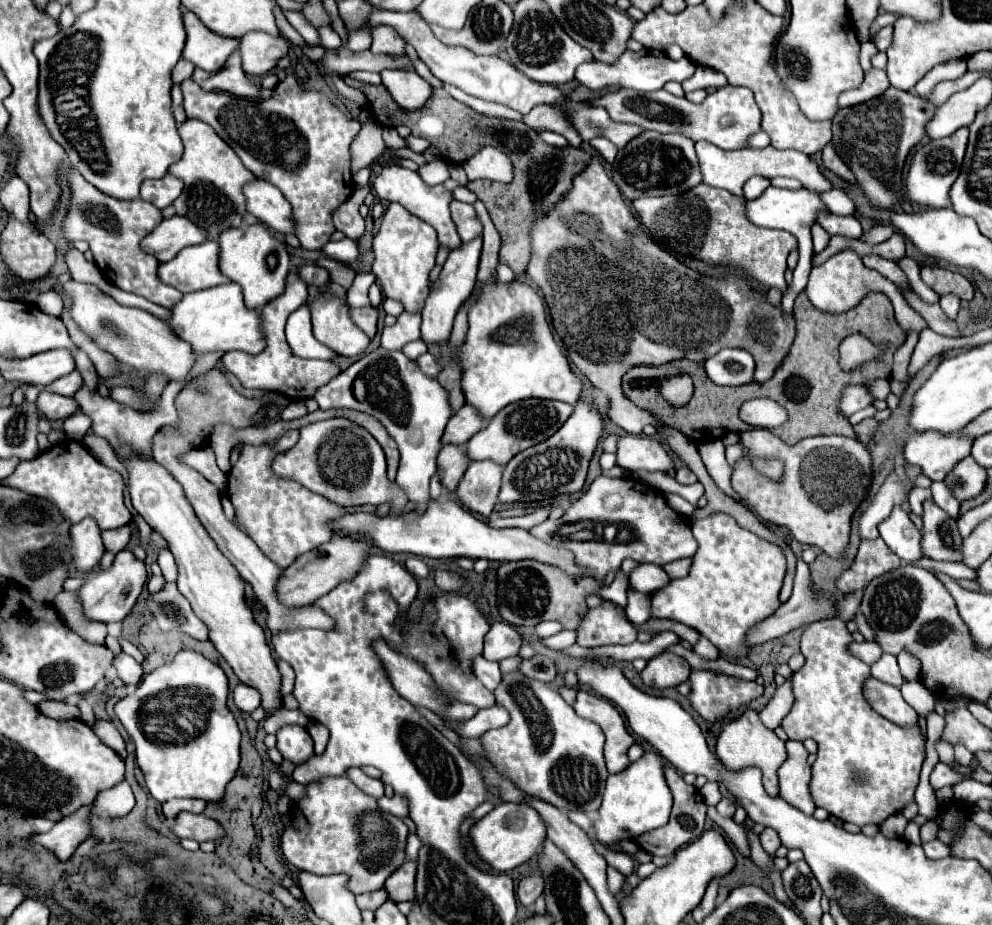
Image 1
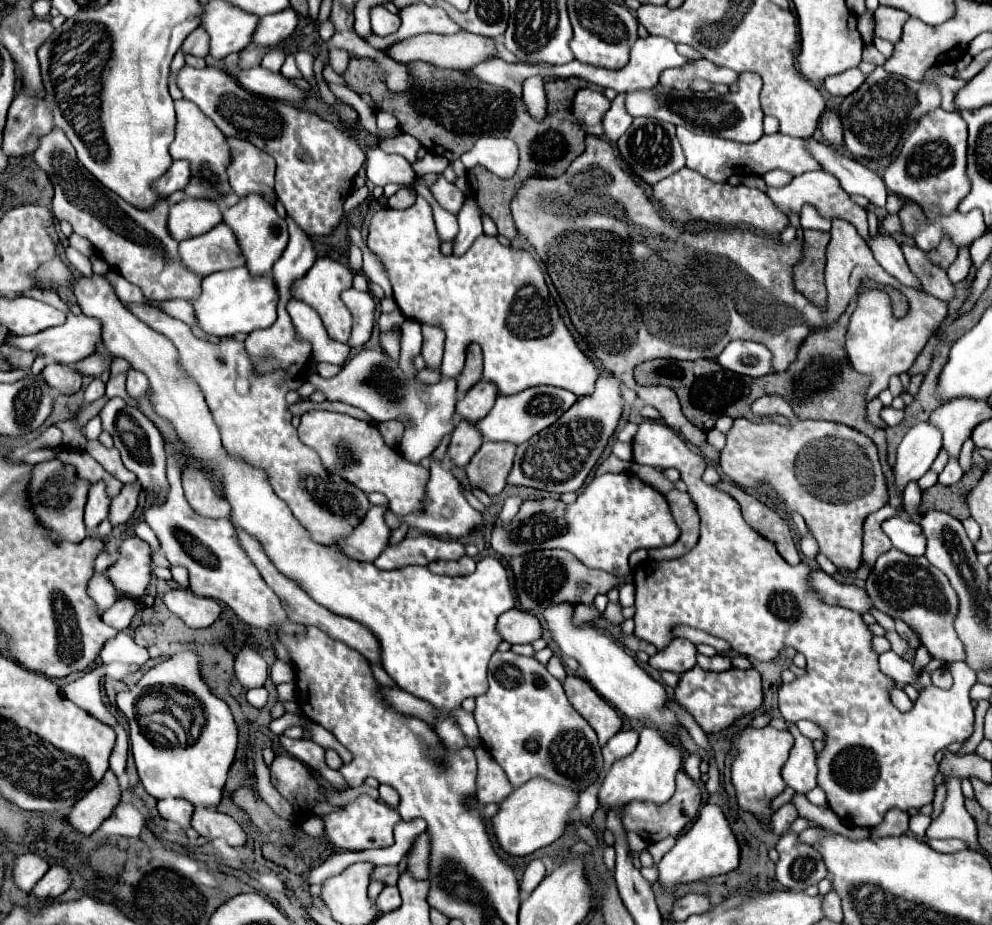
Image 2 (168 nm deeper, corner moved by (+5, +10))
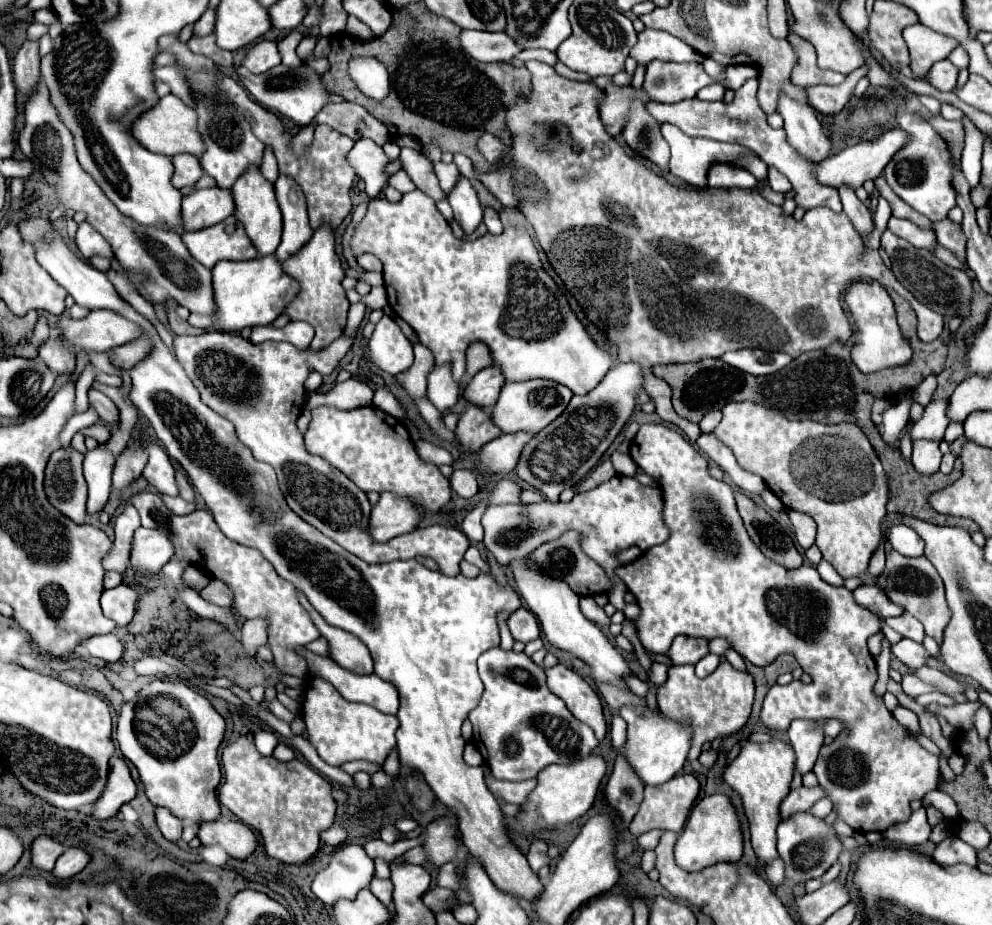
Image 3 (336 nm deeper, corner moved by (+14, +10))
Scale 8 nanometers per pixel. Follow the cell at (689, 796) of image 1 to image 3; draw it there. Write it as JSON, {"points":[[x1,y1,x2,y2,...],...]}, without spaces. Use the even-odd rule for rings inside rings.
{"points":[[676,774,672,780,668,780,662,786,646,786,644,788,644,800,640,804,638,814,634,816,632,824,630,824,630,834,640,836,646,830,658,828,658,830,672,830,672,832,680,832,684,828,684,822,690,814,690,808,694,804,694,800,698,798,700,792,700,782,696,780,694,774]]}

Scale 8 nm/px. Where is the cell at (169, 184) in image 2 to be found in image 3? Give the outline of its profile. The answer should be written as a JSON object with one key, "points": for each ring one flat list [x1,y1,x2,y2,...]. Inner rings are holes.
{"points":[[180,154,172,158,174,164,174,176,172,176,172,186,184,188,184,186,194,186,196,180,204,174,200,168,200,162,192,154]]}

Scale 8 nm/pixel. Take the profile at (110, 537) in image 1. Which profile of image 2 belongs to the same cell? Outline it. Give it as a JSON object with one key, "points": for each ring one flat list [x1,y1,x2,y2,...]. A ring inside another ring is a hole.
{"points":[[135,480,131,484,123,484,121,492,111,502,109,520,111,520,113,526,115,524,125,524,131,518,131,514,137,508,137,496,139,496,139,492,141,492,141,482,139,480]]}

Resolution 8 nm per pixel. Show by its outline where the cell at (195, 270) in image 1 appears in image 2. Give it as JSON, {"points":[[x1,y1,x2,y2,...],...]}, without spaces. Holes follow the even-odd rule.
{"points":[[223,222,215,226,209,234,183,240,179,244,179,252,185,266,201,276,209,276,213,272,231,270,245,264,237,236]]}

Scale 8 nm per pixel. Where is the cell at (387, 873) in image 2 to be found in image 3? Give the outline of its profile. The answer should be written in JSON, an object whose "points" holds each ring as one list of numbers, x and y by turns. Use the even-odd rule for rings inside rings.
{"points":[[412,848,412,850,408,850,404,856,400,856,398,860,410,862,410,864,424,864,426,856,424,856,424,850,422,850,422,848]]}

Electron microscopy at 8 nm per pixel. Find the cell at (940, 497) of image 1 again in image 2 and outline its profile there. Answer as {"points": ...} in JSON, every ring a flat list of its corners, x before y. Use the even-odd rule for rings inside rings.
{"points":[[949,458,945,470,939,474,939,484,945,484,945,486,955,484,955,482,961,480,961,476,963,476,963,470,961,470,957,458]]}

